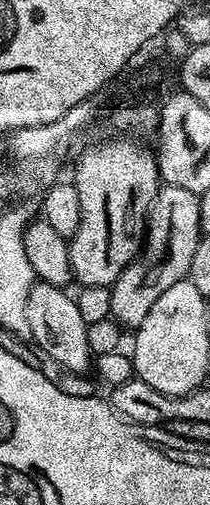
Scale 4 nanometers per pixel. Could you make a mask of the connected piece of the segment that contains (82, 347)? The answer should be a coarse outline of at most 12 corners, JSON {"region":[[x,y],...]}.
{"region":[[36,282],[29,339],[77,373],[92,353],[69,291]]}

